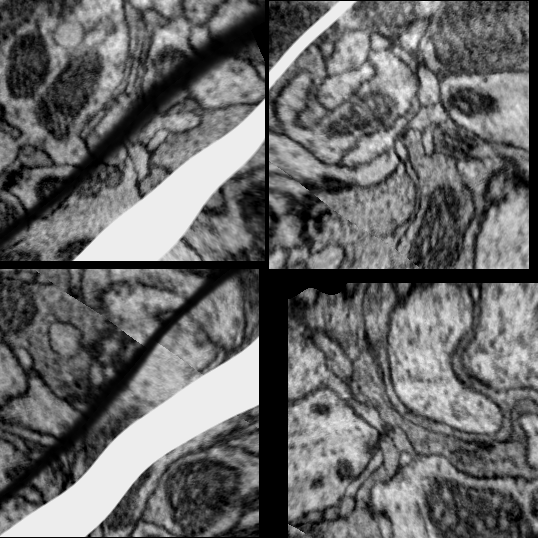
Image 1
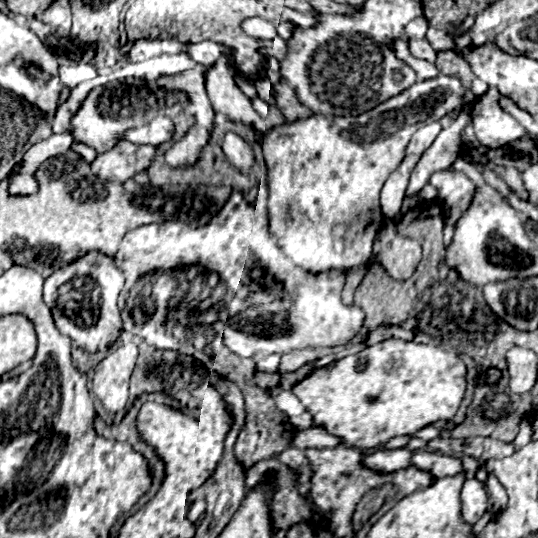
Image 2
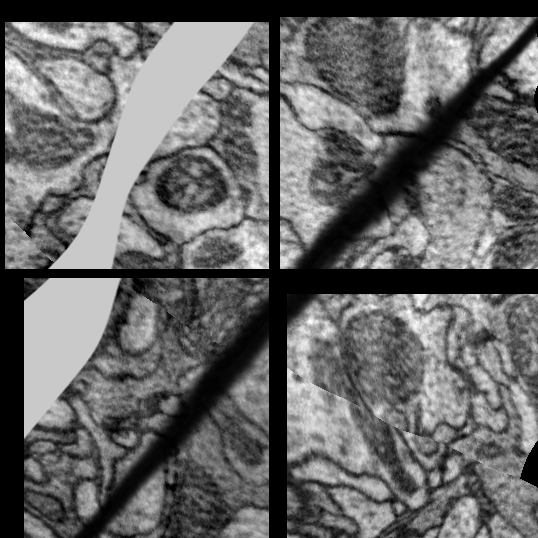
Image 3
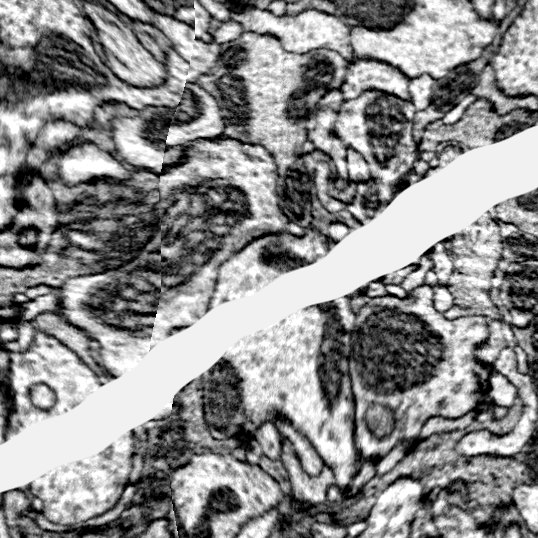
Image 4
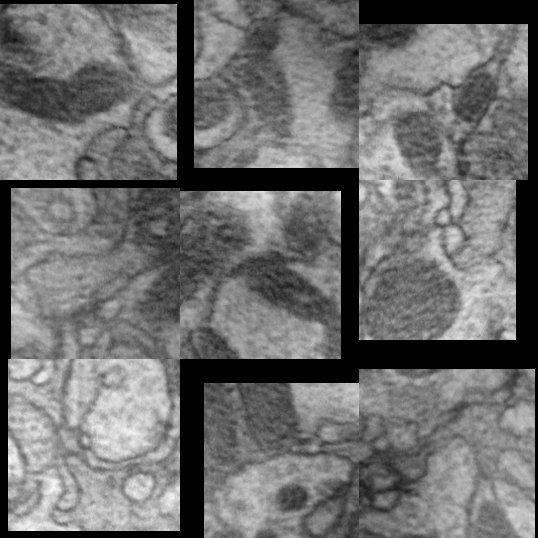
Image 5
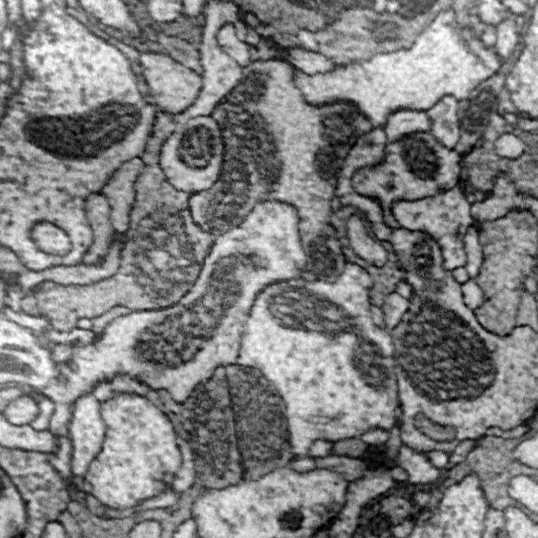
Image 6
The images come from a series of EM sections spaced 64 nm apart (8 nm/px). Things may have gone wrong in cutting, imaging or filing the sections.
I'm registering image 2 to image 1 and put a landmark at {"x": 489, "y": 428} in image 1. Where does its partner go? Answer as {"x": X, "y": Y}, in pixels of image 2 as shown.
{"x": 148, "y": 403}

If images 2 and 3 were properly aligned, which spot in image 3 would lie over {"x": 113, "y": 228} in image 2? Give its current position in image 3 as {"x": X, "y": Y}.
{"x": 292, "y": 201}

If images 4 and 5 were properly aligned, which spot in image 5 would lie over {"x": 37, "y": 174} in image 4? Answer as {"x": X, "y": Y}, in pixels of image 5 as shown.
{"x": 98, "y": 163}

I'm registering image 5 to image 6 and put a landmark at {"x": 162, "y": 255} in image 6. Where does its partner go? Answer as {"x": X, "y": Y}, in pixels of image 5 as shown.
{"x": 163, "y": 224}

